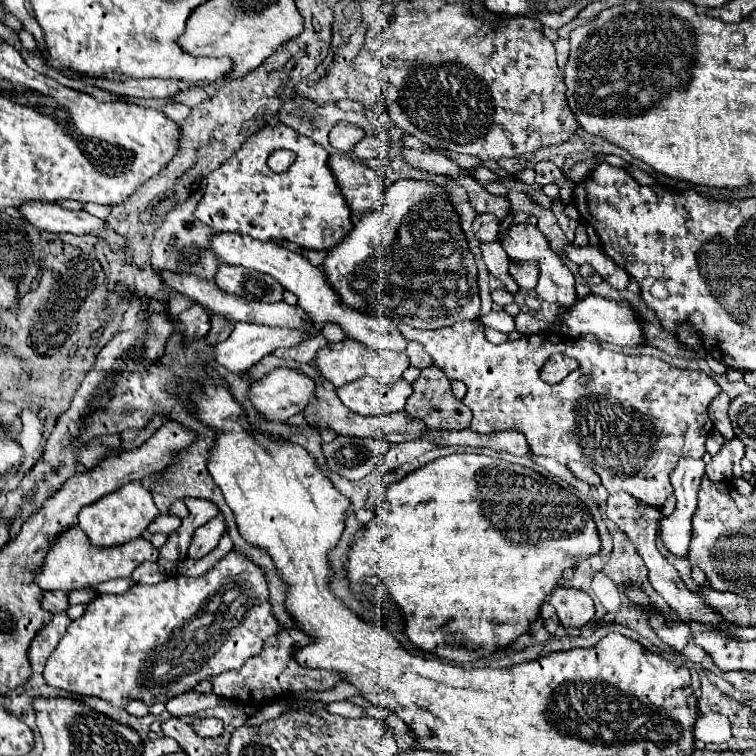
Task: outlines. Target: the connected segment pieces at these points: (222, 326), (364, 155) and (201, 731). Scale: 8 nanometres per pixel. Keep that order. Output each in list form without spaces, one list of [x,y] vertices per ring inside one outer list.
[[[212,315],[210,317],[210,323],[212,323],[212,329],[208,333],[208,343],[220,343],[224,341],[224,337],[228,337],[234,329],[234,323],[230,323],[226,317],[220,317],[220,315]]]
[[[386,131],[366,135],[358,145],[354,145],[354,155],[360,161],[370,161],[376,157],[388,157],[390,153],[390,135]]]
[[[206,717],[206,719],[194,719],[192,723],[190,723],[190,727],[194,729],[194,733],[198,735],[198,737],[204,737],[204,739],[208,739],[208,737],[220,737],[222,735],[222,721],[220,719],[214,719],[214,717]]]

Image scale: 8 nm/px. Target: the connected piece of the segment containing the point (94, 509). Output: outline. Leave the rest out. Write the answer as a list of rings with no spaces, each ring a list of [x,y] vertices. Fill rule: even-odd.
[[[126,483],[118,491],[98,499],[92,505],[82,507],[78,515],[78,525],[84,529],[84,533],[90,537],[92,545],[98,547],[116,547],[124,545],[132,539],[138,539],[146,527],[158,517],[158,509],[154,505],[152,493],[144,487],[144,483]]]

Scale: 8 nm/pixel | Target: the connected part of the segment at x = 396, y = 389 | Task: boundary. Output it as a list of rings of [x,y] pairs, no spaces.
[[[360,377],[338,389],[340,401],[362,415],[388,415],[404,409],[408,397],[412,395],[412,385],[398,379],[390,385],[382,385],[372,377]]]

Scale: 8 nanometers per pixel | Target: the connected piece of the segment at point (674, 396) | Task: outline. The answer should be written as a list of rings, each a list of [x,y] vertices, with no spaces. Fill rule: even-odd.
[[[480,319],[460,321],[442,329],[412,329],[408,325],[400,325],[400,331],[406,339],[416,339],[424,345],[426,353],[434,359],[438,367],[444,369],[448,379],[464,381],[468,393],[464,403],[472,411],[470,429],[476,433],[494,433],[506,429],[518,429],[530,449],[536,455],[546,455],[556,459],[562,465],[570,461],[580,461],[590,465],[602,479],[602,485],[608,493],[630,493],[648,505],[662,507],[668,495],[672,495],[670,473],[678,461],[678,457],[702,457],[706,453],[705,441],[708,431],[714,426],[708,415],[710,401],[722,391],[720,385],[696,369],[678,369],[670,367],[666,361],[648,355],[624,355],[620,351],[610,351],[598,343],[598,339],[586,334],[578,339],[564,337],[552,331],[524,335],[516,341],[508,339],[502,345],[492,345],[484,337],[484,325]],[[550,351],[564,353],[568,357],[576,357],[580,367],[572,371],[564,381],[550,385],[540,379],[540,369],[548,361]],[[580,375],[588,375],[590,383],[580,385]]]

